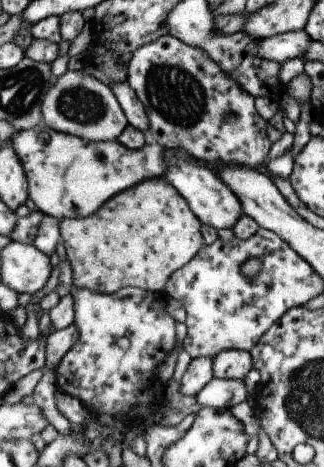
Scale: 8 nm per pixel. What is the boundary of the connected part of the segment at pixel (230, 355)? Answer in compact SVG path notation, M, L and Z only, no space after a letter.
M225 349L212 358L212 376L218 379L243 379L252 368L249 352Z

